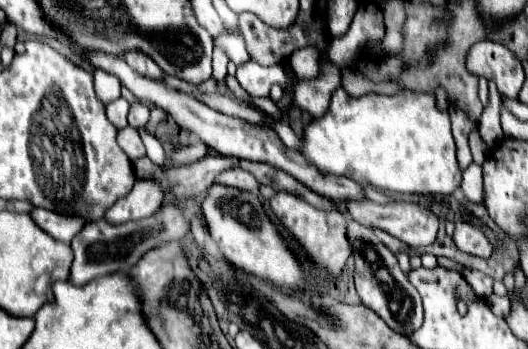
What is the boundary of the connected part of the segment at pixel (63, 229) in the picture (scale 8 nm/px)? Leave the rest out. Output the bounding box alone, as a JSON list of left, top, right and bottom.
[30,209,84,243]

